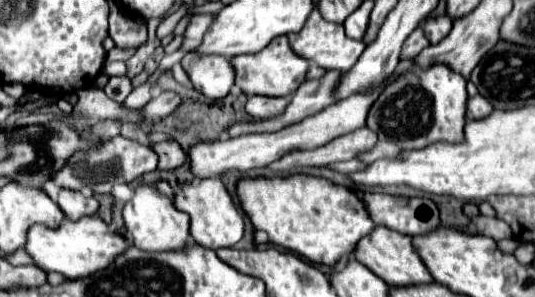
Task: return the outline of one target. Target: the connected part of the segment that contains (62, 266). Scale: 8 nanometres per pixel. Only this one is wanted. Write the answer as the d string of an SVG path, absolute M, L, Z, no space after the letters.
M86 215L78 221L64 219L60 227L46 227L46 225L32 225L28 229L28 241L26 241L26 253L32 257L34 265L42 271L50 273L56 271L64 275L66 279L78 279L84 275L92 275L92 271L100 271L120 255L120 251L126 251L128 243L122 235L110 233L108 225L98 215Z

